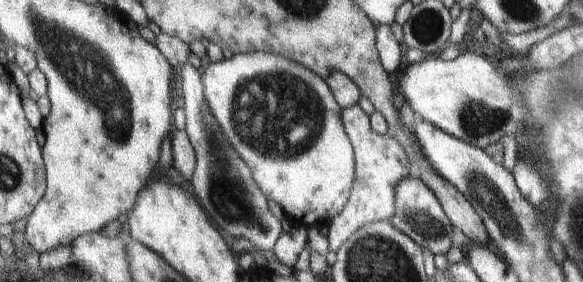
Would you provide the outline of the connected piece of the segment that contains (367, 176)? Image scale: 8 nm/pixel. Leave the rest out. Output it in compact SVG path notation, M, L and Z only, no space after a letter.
M358 104L343 109L343 121L355 147L355 185L347 208L330 222L328 242L330 249L337 253L340 247L360 227L380 221L388 221L396 212L396 187L410 176L410 157L405 148L390 134L378 134L371 125L370 115Z

